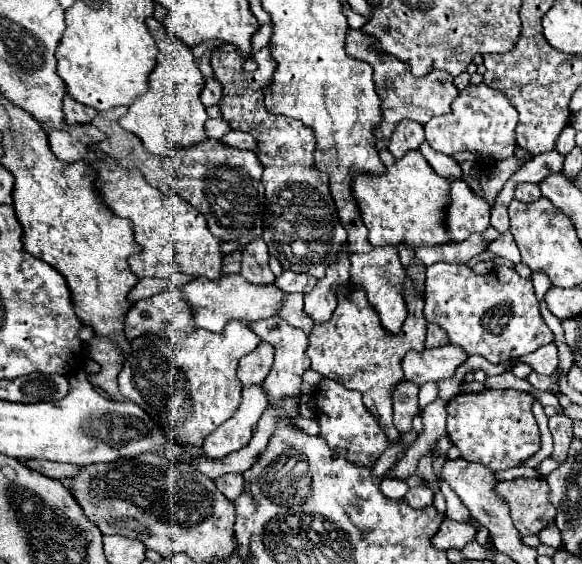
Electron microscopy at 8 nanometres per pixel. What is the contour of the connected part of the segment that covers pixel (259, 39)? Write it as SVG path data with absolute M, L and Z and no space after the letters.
M270 22L261 26L261 28L257 31L257 33L255 33L255 35L252 38L253 52L258 51L268 45L272 35L272 29L273 25Z

